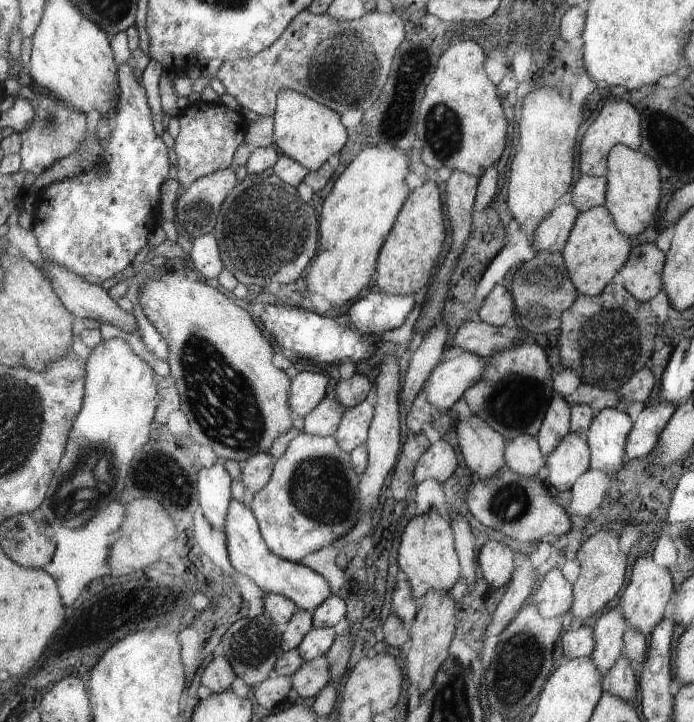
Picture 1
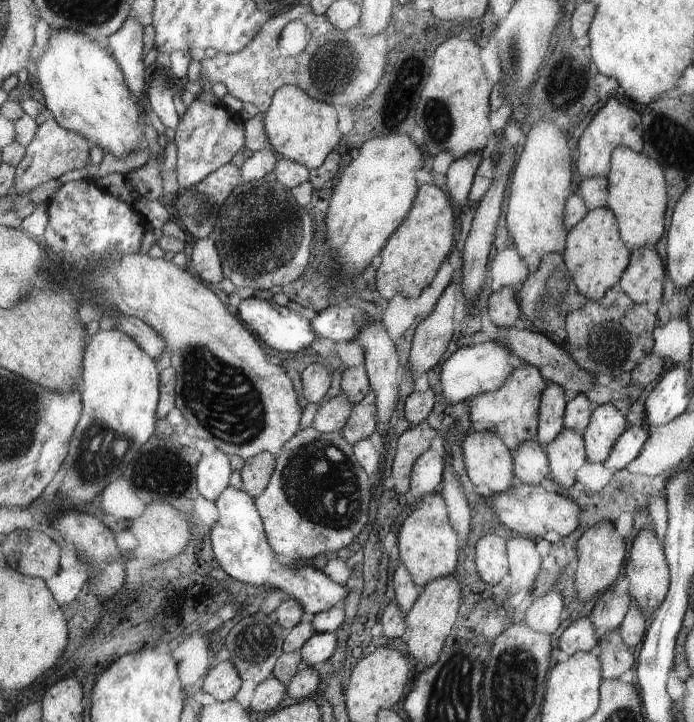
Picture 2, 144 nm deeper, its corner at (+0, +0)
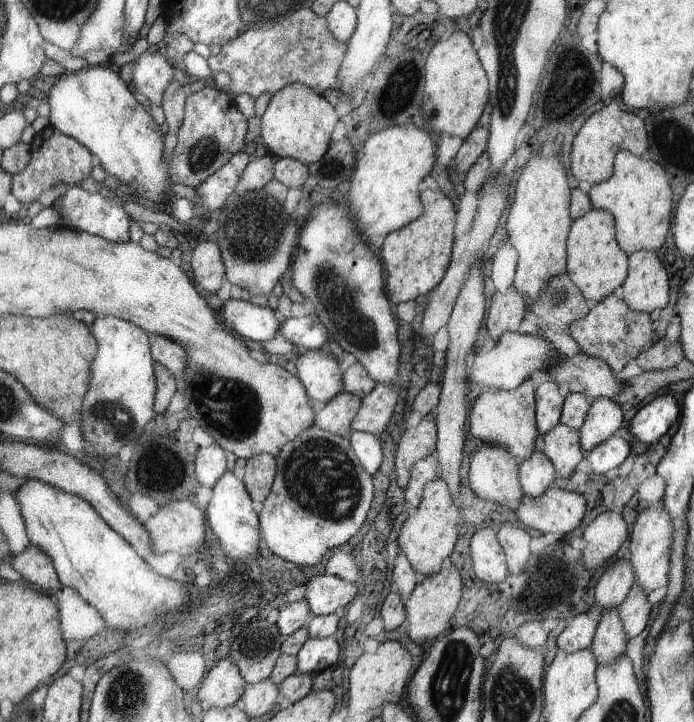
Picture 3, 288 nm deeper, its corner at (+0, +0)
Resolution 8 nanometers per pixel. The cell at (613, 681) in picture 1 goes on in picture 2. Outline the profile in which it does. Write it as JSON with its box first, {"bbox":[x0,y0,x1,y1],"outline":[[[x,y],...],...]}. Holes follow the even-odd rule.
{"bbox":[597,632,635,680],"outline":[[[611,632],[597,644],[597,658],[601,660],[603,680],[619,680],[635,664],[633,650],[621,640],[619,632]]]}

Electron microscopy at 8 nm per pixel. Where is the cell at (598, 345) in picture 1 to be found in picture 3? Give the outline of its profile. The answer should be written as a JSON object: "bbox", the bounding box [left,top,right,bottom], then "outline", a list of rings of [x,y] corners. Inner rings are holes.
{"bbox":[571,294,653,374],"outline":[[[613,294],[597,302],[583,318],[573,320],[571,338],[577,344],[579,354],[601,360],[613,374],[617,374],[625,368],[625,364],[637,360],[637,356],[641,356],[641,350],[651,342],[653,330],[649,324],[651,324],[649,314],[631,310],[619,296]]]}

